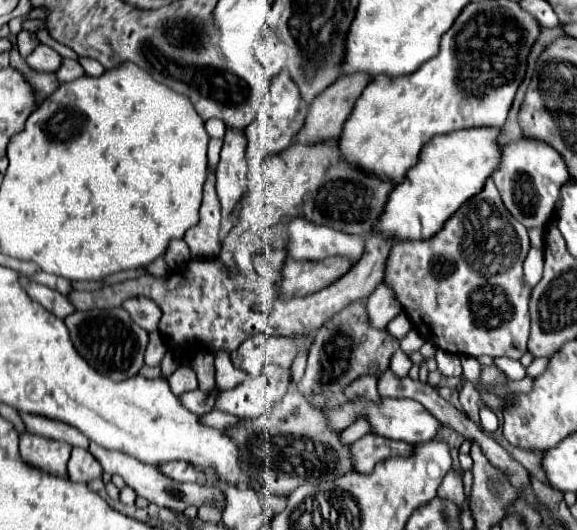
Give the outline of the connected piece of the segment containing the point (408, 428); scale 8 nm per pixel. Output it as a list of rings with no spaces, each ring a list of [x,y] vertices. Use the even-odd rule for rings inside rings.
[[[381,398],[379,404],[371,404],[367,400],[349,402],[349,404],[345,404],[343,408],[337,408],[337,410],[325,410],[325,416],[329,420],[329,426],[333,426],[333,430],[345,430],[357,416],[365,416],[371,422],[371,428],[373,428],[375,434],[387,436],[391,440],[401,440],[401,442],[407,442],[407,444],[429,442],[441,430],[441,422],[437,422],[437,418],[433,418],[433,414],[429,414],[429,410],[425,410],[425,406],[421,406],[419,402],[413,402],[413,400]]]

